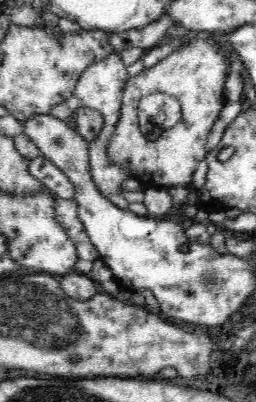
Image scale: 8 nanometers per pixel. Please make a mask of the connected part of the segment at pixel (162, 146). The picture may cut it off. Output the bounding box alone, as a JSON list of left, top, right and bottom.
[107,34,227,188]

